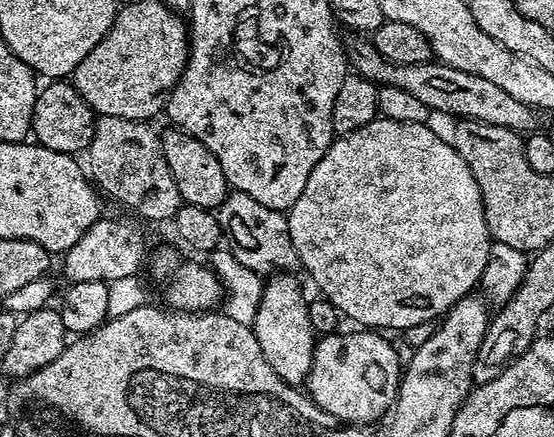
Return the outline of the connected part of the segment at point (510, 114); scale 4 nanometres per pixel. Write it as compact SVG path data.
M373 41L349 43L348 62L353 73L363 74L368 80L381 86L402 88L416 96L426 104L431 112L438 110L442 114L455 114L455 119L487 122L497 126L507 126L519 132L530 132L535 129L535 111L520 100L508 96L504 88L492 84L492 80L484 80L484 76L472 76L468 72L460 72L460 68L445 66L443 62L429 60L422 63L393 63L377 51Z

